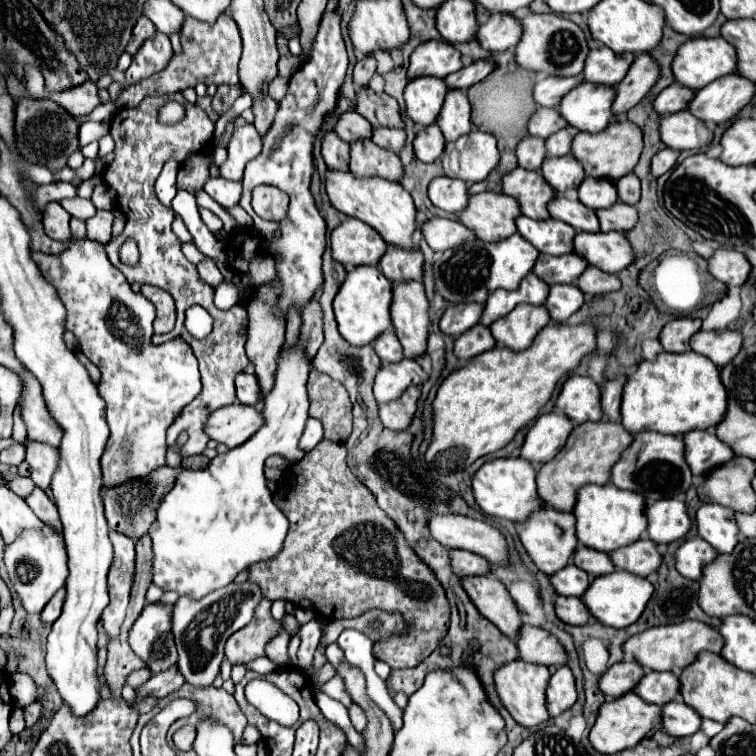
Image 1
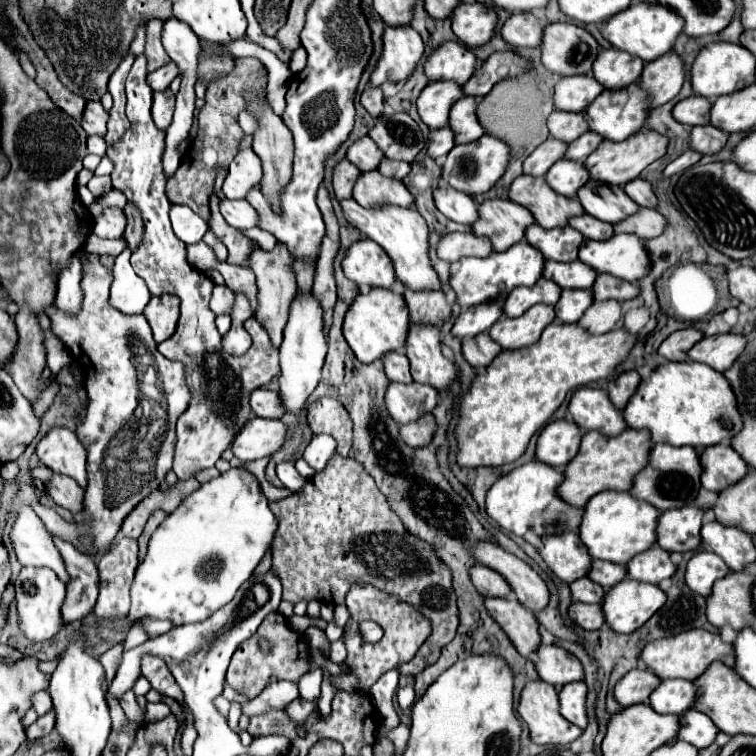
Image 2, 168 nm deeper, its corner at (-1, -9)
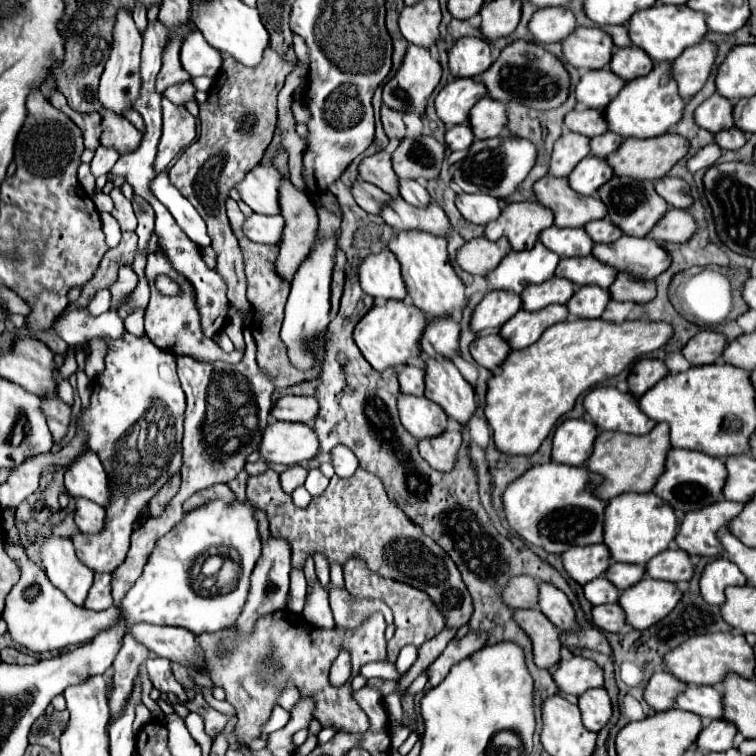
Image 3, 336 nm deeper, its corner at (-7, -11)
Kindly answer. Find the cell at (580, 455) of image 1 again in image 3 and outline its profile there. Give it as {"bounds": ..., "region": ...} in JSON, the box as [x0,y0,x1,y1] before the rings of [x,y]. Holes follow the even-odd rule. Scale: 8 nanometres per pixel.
{"bounds":[587,423,671,499],"region":[[[657,423],[657,427],[641,437],[617,433],[617,431],[601,431],[591,459],[587,461],[589,471],[603,475],[603,483],[599,485],[597,495],[601,499],[613,499],[615,495],[635,491],[635,493],[647,493],[655,485],[655,479],[663,473],[663,459],[667,459],[667,451],[671,449],[669,441],[669,427],[667,423]]]}

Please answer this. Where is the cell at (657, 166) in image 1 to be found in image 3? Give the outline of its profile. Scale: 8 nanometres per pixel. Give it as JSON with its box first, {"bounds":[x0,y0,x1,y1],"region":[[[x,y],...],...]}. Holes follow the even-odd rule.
{"bounds":[687,143,723,173],"region":[[[709,143],[707,147],[699,149],[699,151],[689,159],[687,169],[689,169],[691,173],[695,173],[695,171],[699,171],[699,169],[709,169],[711,165],[715,165],[715,163],[719,161],[721,153],[723,153],[723,149],[721,149],[717,143]]]}

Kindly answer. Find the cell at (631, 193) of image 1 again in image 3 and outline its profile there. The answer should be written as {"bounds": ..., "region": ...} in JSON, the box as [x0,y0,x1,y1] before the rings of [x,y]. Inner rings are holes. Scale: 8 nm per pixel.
{"bounds":[657,177,693,209],"region":[[[663,177],[657,181],[657,193],[671,205],[679,209],[687,209],[693,203],[693,197],[689,193],[689,185],[679,177]]]}

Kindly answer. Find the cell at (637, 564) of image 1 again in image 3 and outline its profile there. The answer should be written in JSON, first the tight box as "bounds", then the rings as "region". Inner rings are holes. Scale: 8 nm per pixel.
{"bounds":[647,549,695,581],"region":[[[667,549],[647,563],[647,577],[661,581],[689,581],[695,569],[683,549]]]}

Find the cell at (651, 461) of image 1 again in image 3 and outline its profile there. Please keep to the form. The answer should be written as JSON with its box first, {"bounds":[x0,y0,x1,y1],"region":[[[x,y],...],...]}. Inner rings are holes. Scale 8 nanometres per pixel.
{"bounds":[653,449,727,513],"region":[[[671,449],[665,463],[665,473],[659,477],[657,485],[653,487],[653,493],[659,495],[663,501],[667,501],[675,511],[689,513],[703,509],[723,497],[723,487],[727,481],[725,463],[721,459],[703,455],[699,451],[687,451],[687,449]]]}

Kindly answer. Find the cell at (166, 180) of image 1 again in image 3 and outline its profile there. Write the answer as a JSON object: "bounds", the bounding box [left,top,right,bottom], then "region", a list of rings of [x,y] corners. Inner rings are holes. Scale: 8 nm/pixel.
{"bounds":[181,31,221,77],"region":[[[193,31],[181,45],[181,63],[191,77],[215,77],[221,69],[221,53],[215,51],[199,31]]]}

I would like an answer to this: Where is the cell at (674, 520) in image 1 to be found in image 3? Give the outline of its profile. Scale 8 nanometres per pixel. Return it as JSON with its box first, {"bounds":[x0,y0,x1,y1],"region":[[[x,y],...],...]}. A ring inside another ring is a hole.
{"bounds":[675,501,743,555],"region":[[[719,501],[683,517],[675,543],[689,555],[719,555],[721,543],[717,533],[727,529],[731,519],[743,511],[743,503]]]}

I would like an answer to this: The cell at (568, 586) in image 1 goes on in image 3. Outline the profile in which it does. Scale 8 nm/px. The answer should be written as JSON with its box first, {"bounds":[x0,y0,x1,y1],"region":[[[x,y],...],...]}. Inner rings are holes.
{"bounds":[585,577,619,605],"region":[[[597,577],[589,581],[585,587],[585,597],[591,601],[591,605],[603,605],[603,603],[617,603],[619,601],[619,589],[609,583],[605,577]]]}

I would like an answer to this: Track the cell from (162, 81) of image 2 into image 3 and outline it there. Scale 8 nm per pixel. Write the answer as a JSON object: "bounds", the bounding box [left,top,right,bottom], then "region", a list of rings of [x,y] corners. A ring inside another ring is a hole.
{"bounds":[165,81,195,105],"region":[[[187,81],[187,83],[181,83],[177,87],[169,87],[165,91],[165,97],[169,101],[173,101],[175,105],[185,105],[187,101],[195,101],[195,87],[191,81]]]}

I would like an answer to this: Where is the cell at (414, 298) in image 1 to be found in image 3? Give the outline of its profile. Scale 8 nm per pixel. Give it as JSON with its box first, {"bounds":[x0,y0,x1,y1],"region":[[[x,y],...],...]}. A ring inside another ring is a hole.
{"bounds":[423,357,477,425],"region":[[[423,357],[423,361],[427,373],[425,397],[435,401],[447,417],[465,425],[477,409],[473,387],[461,377],[459,369],[449,359]]]}

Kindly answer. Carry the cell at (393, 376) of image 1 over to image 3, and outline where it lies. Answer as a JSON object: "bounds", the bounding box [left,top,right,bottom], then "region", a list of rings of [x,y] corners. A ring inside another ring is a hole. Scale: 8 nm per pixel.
{"bounds":[399,395,447,439],"region":[[[399,395],[399,417],[403,427],[417,439],[433,439],[447,429],[447,415],[427,397]]]}

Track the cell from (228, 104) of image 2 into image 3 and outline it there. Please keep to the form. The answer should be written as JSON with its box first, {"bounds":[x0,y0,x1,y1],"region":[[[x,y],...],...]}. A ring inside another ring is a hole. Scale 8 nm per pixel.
{"bounds":[169,47,293,327],"region":[[[267,47],[263,63],[253,69],[227,55],[223,59],[221,71],[217,73],[209,89],[209,99],[199,105],[199,141],[191,143],[177,159],[177,163],[169,169],[171,183],[185,199],[191,201],[191,205],[207,223],[209,237],[213,239],[213,249],[217,251],[217,271],[227,281],[229,303],[243,317],[243,327],[249,313],[249,301],[245,297],[247,281],[243,275],[241,249],[225,213],[225,199],[229,197],[229,191],[237,183],[241,183],[243,177],[259,163],[265,147],[271,143],[277,123],[277,95],[291,71],[293,65],[285,63],[281,55],[275,53],[271,47]]]}

